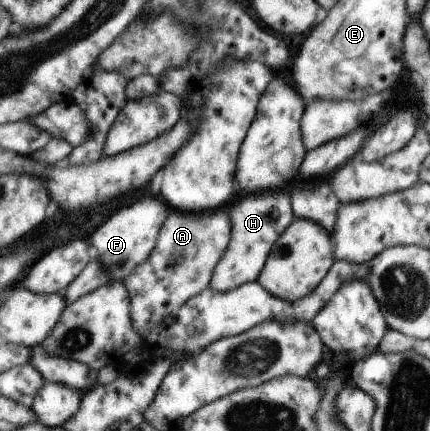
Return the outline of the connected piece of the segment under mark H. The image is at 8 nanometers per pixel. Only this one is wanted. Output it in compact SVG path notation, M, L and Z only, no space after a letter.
M260 192L244 196L230 206L228 218L231 219L231 235L223 257L214 269L209 283L215 292L226 292L238 288L240 284L255 282L266 256L278 236L292 223L294 212L291 210L290 195L286 192Z

